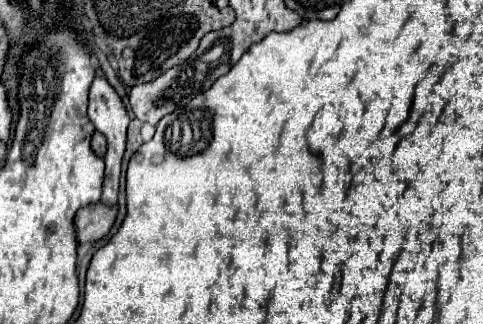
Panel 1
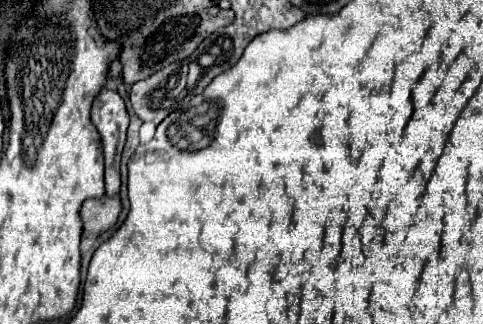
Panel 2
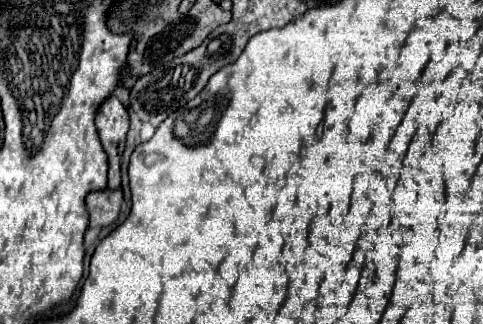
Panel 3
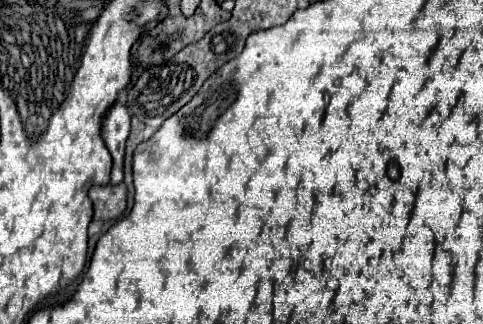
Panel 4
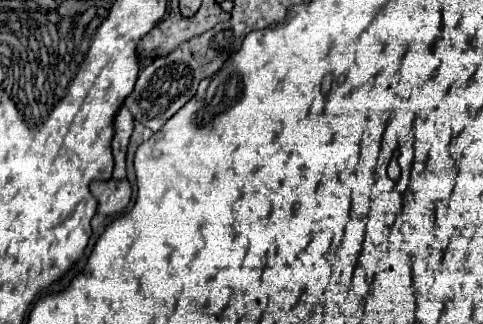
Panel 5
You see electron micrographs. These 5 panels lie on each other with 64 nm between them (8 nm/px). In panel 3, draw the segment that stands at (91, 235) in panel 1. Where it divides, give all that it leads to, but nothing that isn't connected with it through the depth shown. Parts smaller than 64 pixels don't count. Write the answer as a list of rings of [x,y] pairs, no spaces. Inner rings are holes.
[[[102,190],[102,192],[88,194],[88,198],[86,198],[86,210],[90,216],[88,226],[104,228],[104,226],[114,224],[118,220],[120,206],[122,206],[122,190],[116,190],[116,192]]]

